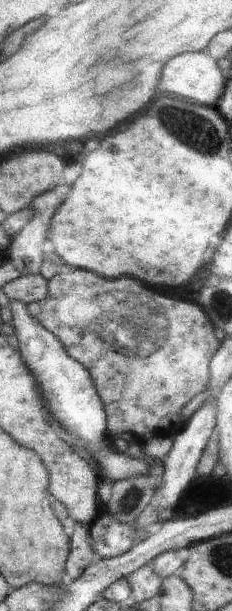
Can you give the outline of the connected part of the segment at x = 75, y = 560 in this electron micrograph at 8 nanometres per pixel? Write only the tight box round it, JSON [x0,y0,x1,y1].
[64,522,96,581]

